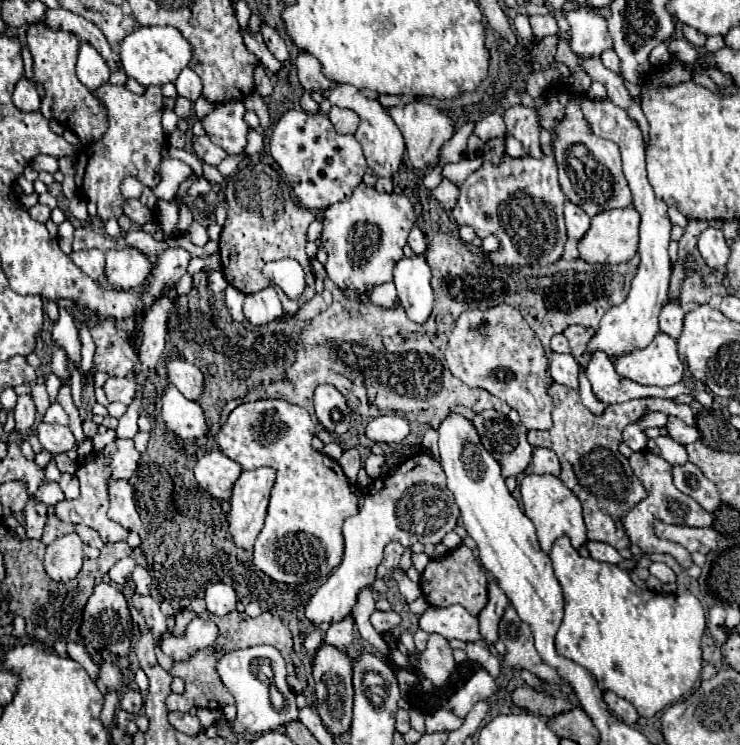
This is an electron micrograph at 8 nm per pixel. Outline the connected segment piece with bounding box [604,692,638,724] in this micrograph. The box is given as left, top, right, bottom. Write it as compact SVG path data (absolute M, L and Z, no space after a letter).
M606 692L604 700L606 700L608 708L612 710L612 714L616 714L618 718L622 718L626 724L634 724L638 720L638 712L634 710L634 706L628 700L616 696L614 692Z

